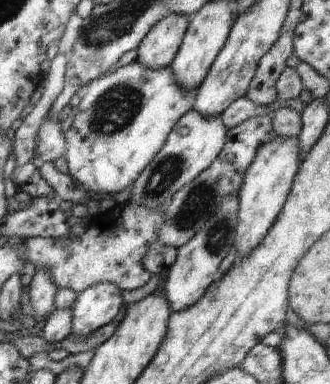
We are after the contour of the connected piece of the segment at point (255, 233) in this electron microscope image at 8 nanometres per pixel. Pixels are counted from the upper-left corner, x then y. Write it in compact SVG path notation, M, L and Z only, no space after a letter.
M279 136L273 142L263 144L257 152L257 158L249 166L237 198L239 213L237 214L235 240L233 240L233 248L237 250L236 262L247 258L259 246L259 242L265 238L281 213L286 199L289 197L291 186L293 186L295 174L302 164L297 142L298 136L297 138L281 138Z

